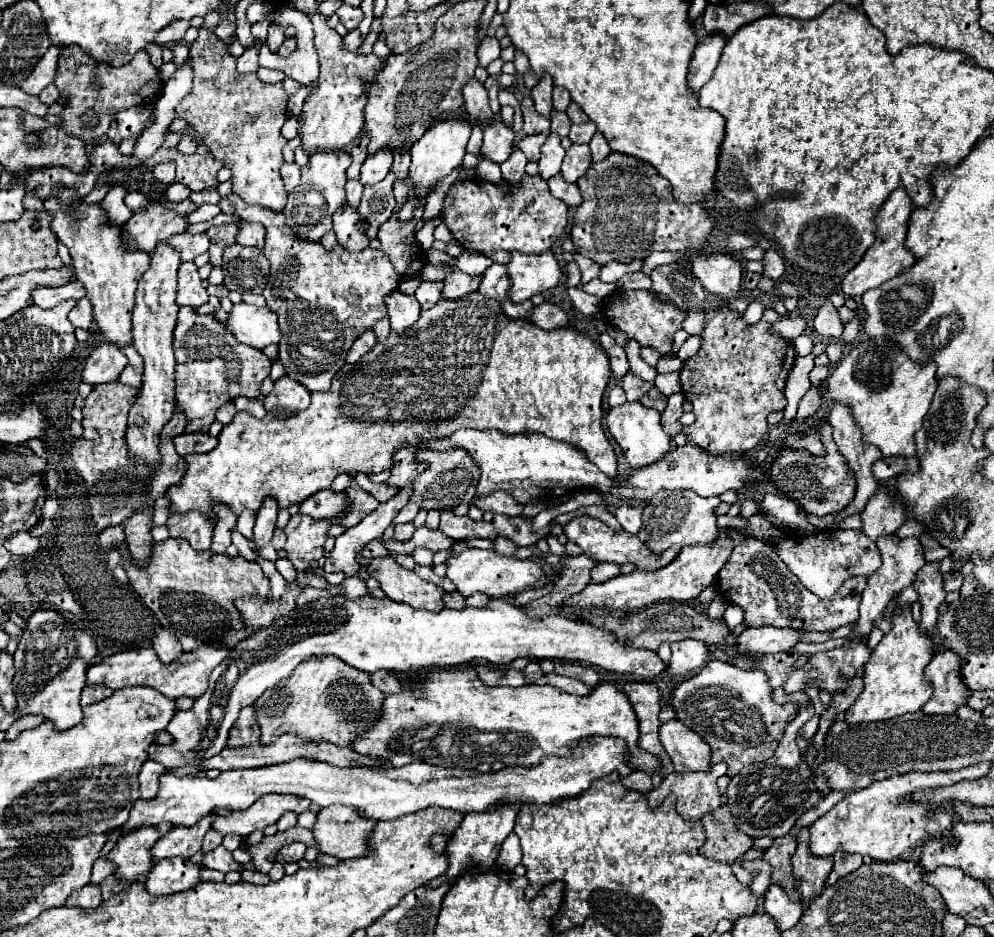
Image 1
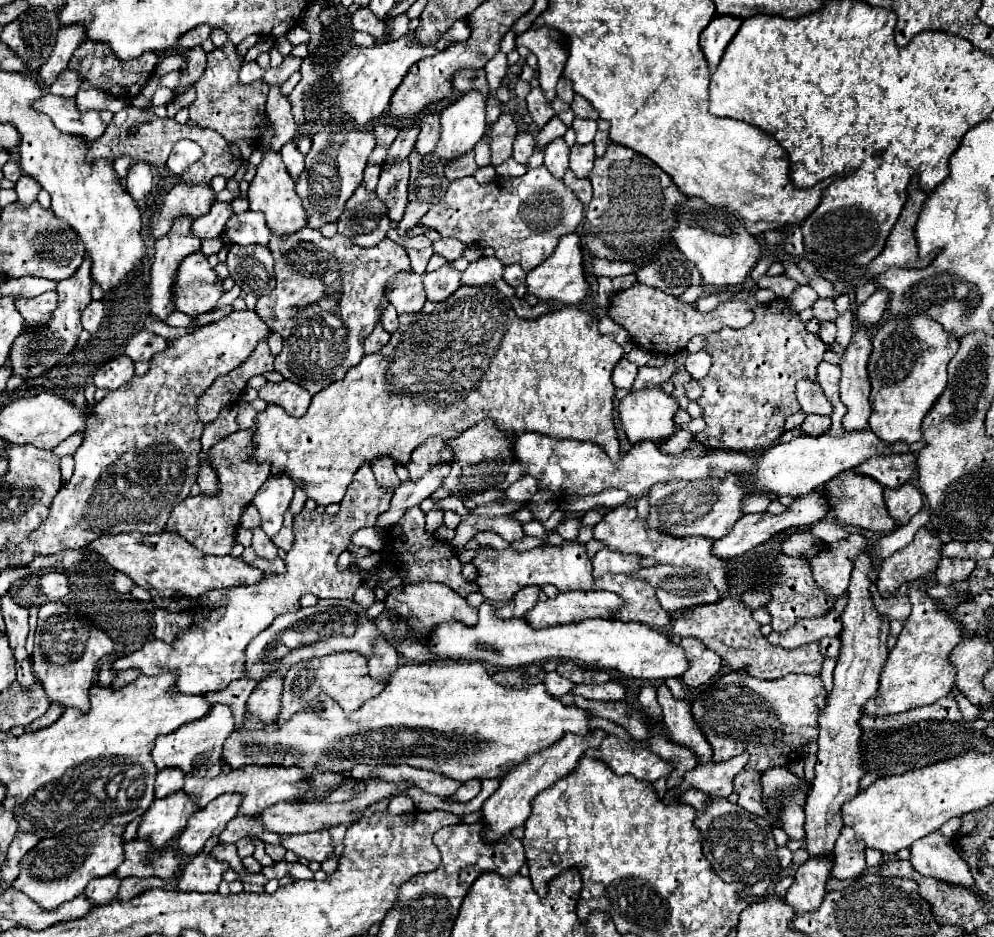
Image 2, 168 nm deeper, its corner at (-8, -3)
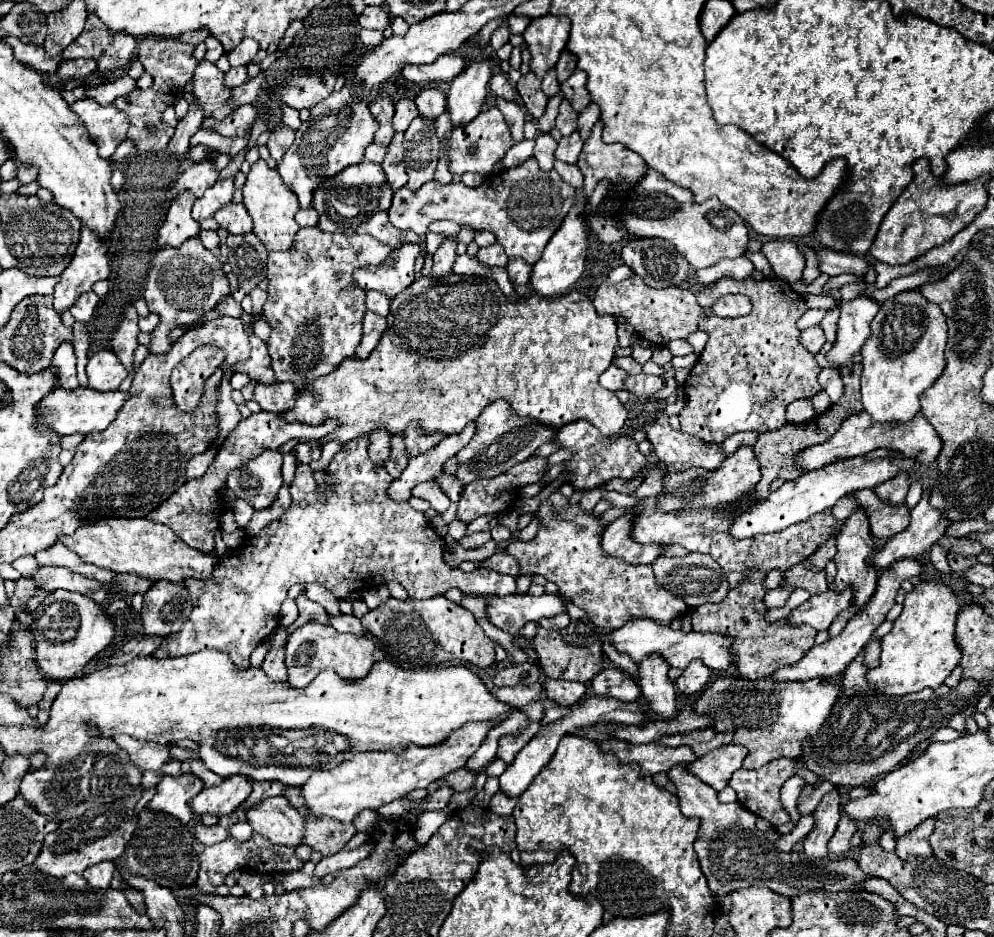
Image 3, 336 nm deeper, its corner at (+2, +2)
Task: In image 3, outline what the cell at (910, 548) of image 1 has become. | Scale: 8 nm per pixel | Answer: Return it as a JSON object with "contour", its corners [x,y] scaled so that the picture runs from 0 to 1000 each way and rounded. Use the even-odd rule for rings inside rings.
{"contour":[[[930,524],[926,537],[915,545],[915,560],[911,567],[899,571],[887,588],[879,592],[879,603],[881,605],[895,605],[903,597],[911,594],[924,594],[932,586],[936,586],[954,565],[956,556],[946,550],[936,539],[934,524]]]}

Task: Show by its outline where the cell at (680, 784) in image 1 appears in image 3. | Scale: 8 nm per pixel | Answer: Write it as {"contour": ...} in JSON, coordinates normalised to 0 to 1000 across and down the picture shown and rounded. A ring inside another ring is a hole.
{"contour":[[[726,795],[718,801],[702,808],[690,821],[692,821],[692,825],[706,831],[710,838],[718,840],[720,844],[726,844],[732,838],[736,825],[746,819],[746,812],[751,806],[753,806],[751,797]]]}

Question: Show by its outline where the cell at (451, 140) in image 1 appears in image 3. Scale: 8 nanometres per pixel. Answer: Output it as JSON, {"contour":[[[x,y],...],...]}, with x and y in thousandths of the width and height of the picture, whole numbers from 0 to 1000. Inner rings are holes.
{"contour":[[[477,65],[455,86],[449,110],[455,133],[469,133],[483,121],[483,114],[491,101],[489,93],[493,82],[493,67]]]}

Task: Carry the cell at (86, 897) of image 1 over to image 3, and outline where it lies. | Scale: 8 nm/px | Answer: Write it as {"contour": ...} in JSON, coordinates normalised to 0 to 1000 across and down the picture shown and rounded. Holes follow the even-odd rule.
{"contour":[[[105,919],[105,921],[89,925],[89,930],[85,930],[82,936],[97,949],[109,949],[115,930],[117,930],[117,923],[113,919]]]}

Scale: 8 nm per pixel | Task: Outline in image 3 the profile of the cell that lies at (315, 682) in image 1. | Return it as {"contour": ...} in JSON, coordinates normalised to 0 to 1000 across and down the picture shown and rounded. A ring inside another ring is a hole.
{"contour":[[[310,665],[296,673],[288,686],[288,712],[294,733],[308,733],[322,716],[334,714],[346,725],[364,725],[378,708],[378,688],[372,678],[340,676],[332,667]]]}

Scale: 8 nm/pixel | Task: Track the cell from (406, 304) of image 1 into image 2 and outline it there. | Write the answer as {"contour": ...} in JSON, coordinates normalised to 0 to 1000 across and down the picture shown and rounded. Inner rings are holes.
{"contour":[[[416,290],[398,292],[398,297],[388,305],[388,318],[400,335],[423,333],[429,322],[425,295]]]}

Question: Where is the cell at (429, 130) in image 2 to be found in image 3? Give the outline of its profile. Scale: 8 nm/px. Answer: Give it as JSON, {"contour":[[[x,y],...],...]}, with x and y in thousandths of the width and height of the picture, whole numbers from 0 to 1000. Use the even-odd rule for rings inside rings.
{"contour":[[[427,95],[419,104],[419,112],[425,125],[429,127],[439,127],[441,123],[447,121],[447,110],[449,110],[449,99],[443,95]]]}

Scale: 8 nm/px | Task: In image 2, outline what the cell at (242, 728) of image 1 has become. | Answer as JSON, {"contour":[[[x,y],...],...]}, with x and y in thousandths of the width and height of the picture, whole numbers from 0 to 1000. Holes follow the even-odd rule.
{"contour":[[[270,721],[268,726],[264,726],[262,734],[258,734],[252,741],[247,756],[264,771],[276,771],[282,760],[282,741],[284,741],[284,724]]]}

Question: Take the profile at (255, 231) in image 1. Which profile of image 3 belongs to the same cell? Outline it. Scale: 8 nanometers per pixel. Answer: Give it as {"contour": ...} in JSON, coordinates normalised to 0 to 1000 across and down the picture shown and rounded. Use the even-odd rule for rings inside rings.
{"contour":[[[229,217],[221,221],[215,234],[221,238],[221,242],[227,242],[233,251],[247,251],[254,247],[254,234],[249,232],[249,225],[243,217]]]}

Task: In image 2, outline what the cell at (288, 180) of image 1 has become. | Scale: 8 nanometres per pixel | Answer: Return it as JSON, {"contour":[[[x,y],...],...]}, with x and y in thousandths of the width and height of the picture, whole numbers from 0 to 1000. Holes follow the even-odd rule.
{"contour":[[[294,149],[284,156],[284,171],[286,171],[286,175],[288,175],[290,186],[292,186],[296,192],[300,192],[300,188],[302,188],[304,181],[306,181],[306,166],[300,162],[300,158],[296,156]]]}

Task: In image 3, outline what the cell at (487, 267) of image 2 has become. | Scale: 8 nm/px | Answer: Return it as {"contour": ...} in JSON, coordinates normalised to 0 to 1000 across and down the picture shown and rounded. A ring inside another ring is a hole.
{"contour":[[[501,259],[491,261],[491,264],[485,264],[485,266],[481,268],[479,276],[481,276],[483,281],[487,281],[489,285],[497,285],[497,283],[499,283],[499,285],[509,285],[509,281],[511,281],[511,274],[509,274],[509,270],[507,270],[507,264],[501,261]]]}

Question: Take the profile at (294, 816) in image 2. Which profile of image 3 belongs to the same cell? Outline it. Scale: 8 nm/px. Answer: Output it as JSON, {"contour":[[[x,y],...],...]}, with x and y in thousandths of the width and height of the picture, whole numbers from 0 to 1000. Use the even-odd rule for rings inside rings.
{"contour":[[[469,772],[463,776],[463,780],[455,780],[455,784],[451,784],[451,789],[439,797],[410,795],[404,804],[362,804],[350,812],[344,812],[332,823],[316,823],[304,840],[312,868],[318,872],[330,870],[334,874],[350,878],[366,863],[378,866],[400,851],[408,851],[421,840],[431,840],[435,834],[445,831],[459,821],[465,821],[489,789],[491,776],[495,776],[495,772]]]}

